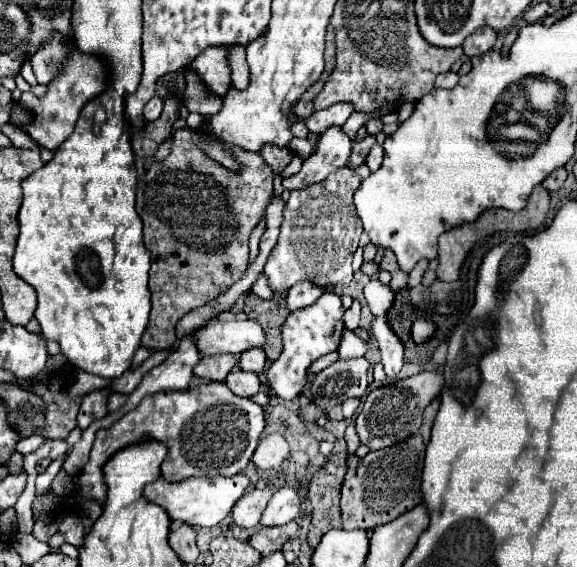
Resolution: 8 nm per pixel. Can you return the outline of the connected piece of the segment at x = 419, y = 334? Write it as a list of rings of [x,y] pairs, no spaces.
[[[416,320],[416,322],[412,324],[412,338],[414,338],[416,342],[428,340],[432,334],[434,334],[434,324],[432,324],[432,322],[428,322],[428,320]]]

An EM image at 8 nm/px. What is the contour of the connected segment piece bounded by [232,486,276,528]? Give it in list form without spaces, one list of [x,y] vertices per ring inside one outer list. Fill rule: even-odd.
[[[266,486],[264,490],[250,490],[244,494],[244,498],[240,498],[240,502],[236,502],[234,510],[232,510],[232,518],[238,526],[242,528],[254,528],[260,522],[260,514],[264,512],[264,506],[268,504],[268,500],[272,498],[272,494],[276,492],[276,488]]]

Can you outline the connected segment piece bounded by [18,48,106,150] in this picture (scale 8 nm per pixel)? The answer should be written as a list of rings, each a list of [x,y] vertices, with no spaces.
[[[76,48],[72,50],[72,56],[68,60],[68,64],[64,66],[62,76],[58,76],[54,82],[50,82],[46,96],[36,98],[32,92],[24,92],[22,98],[18,100],[22,106],[26,106],[28,110],[32,110],[34,116],[34,124],[26,126],[24,130],[42,146],[42,148],[58,148],[68,134],[72,134],[74,124],[80,116],[82,106],[92,100],[94,96],[98,96],[104,90],[104,80],[106,80],[106,70],[104,70],[104,62],[100,62],[96,56],[88,56],[88,54],[80,54]]]

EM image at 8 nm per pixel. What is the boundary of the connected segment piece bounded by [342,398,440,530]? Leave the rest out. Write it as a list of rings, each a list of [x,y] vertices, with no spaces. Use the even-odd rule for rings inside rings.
[[[438,398],[426,408],[424,412],[424,424],[422,428],[418,430],[418,434],[410,436],[408,440],[396,444],[396,446],[390,446],[386,450],[378,450],[378,452],[368,452],[366,458],[358,460],[354,458],[352,454],[348,456],[348,472],[346,472],[346,478],[344,478],[344,484],[342,484],[342,522],[344,522],[344,530],[354,530],[354,528],[364,528],[364,530],[370,530],[370,528],[376,528],[380,524],[388,524],[392,520],[396,520],[400,514],[412,510],[414,506],[420,504],[420,468],[422,468],[422,460],[420,456],[424,456],[424,450],[428,446],[428,440],[430,440],[430,428],[432,428],[432,422],[436,418],[436,412],[438,412]]]

